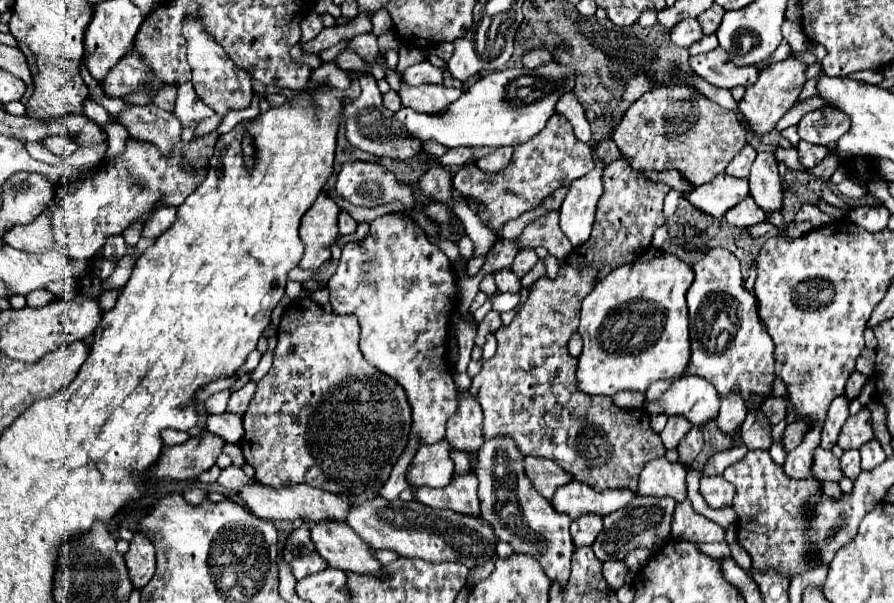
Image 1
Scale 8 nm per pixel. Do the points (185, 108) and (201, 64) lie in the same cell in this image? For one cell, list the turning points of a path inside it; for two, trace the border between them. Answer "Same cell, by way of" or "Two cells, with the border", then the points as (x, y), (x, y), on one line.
Two cells, with the border (191, 81), (194, 84), (194, 87), (196, 88), (198, 95), (203, 100), (205, 100), (205, 102), (215, 111), (215, 113)

